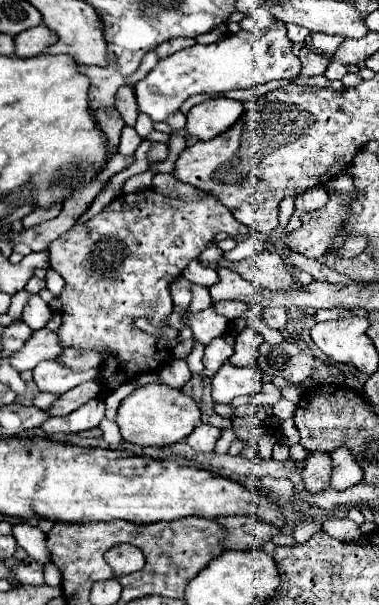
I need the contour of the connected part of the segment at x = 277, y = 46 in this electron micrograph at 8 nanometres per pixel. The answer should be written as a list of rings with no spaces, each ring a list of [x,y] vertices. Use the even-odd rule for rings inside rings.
[[[277,22],[277,26],[263,32],[265,34],[239,30],[237,34],[229,34],[215,44],[195,44],[159,60],[159,64],[133,86],[139,112],[147,114],[153,122],[165,122],[193,94],[203,92],[209,96],[217,96],[227,90],[247,90],[269,80],[297,78],[301,72],[301,62],[291,52],[285,24]]]

